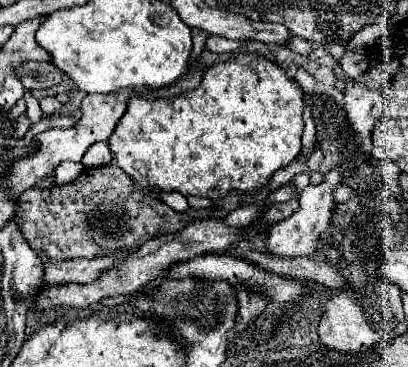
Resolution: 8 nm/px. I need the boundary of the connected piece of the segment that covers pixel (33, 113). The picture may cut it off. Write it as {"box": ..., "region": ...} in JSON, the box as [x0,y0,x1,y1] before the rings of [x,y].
{"box":[23,91,43,123],"region":[[[27,91],[23,97],[25,97],[25,101],[27,101],[27,117],[29,117],[29,121],[31,121],[31,123],[37,123],[37,121],[43,117],[41,107],[39,107],[39,101],[33,99],[29,91]]]}

